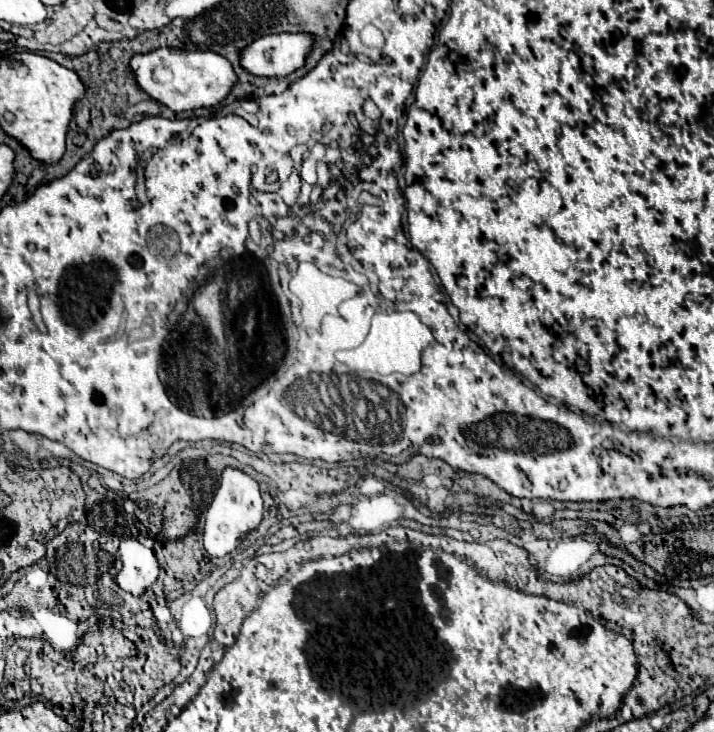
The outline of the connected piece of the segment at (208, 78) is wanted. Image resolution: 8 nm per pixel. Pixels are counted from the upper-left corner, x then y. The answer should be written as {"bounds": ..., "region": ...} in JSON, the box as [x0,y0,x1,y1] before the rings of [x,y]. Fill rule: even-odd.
{"bounds":[129,48,237,112],"region":[[[157,48],[147,54],[135,54],[129,60],[129,70],[135,76],[137,86],[159,104],[173,112],[185,112],[195,108],[209,108],[219,104],[237,82],[231,64],[215,52],[185,52],[177,48]]]}

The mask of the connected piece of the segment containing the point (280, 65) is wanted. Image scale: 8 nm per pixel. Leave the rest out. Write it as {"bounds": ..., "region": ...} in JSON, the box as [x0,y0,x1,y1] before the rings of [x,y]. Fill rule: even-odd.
{"bounds":[241,34,311,76],"region":[[[267,34],[243,48],[241,66],[253,76],[289,76],[303,66],[311,46],[311,34]]]}

